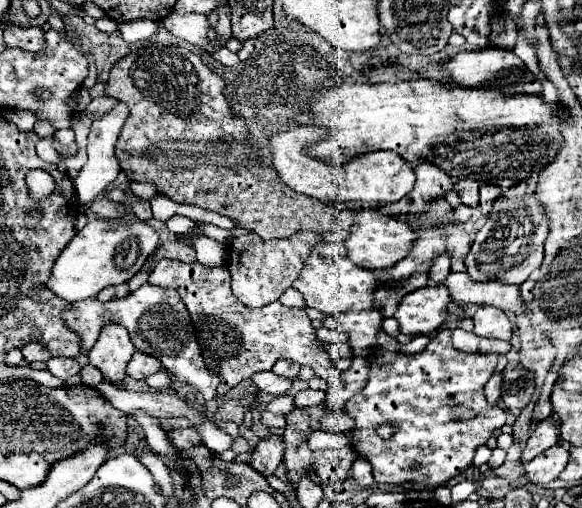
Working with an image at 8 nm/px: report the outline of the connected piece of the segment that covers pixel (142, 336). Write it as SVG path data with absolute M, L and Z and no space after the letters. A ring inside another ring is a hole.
M145 283L137 291L129 293L125 299L111 299L107 303L101 303L99 299L93 297L93 299L77 301L77 303L71 303L71 309L63 313L63 319L75 333L81 335L81 351L83 353L89 353L89 349L93 347L93 343L99 337L101 327L107 321L125 325L131 333L133 345L139 351L157 357L163 363L165 371L173 373L179 381L195 387L205 397L205 401L215 397L219 377L215 371L209 371L205 367L197 337L195 337L195 331L191 325L189 311L173 289Z

